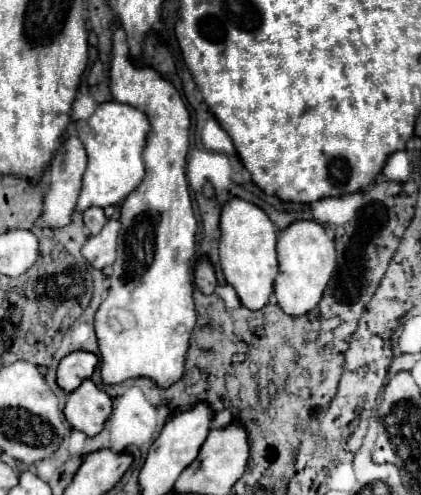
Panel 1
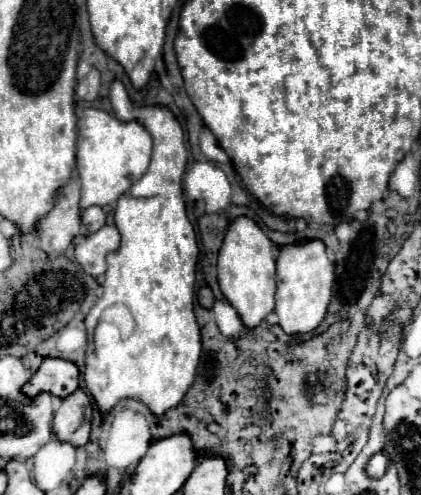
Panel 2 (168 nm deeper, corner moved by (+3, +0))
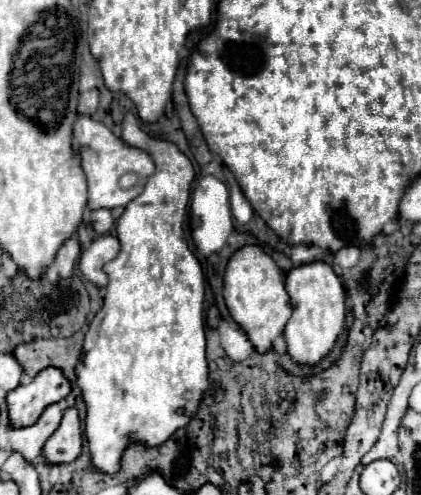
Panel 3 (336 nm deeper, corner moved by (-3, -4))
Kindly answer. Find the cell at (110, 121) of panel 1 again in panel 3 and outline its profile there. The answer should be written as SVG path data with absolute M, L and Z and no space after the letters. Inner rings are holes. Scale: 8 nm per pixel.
M78 117L78 121L74 123L72 149L80 155L80 165L86 175L86 181L88 181L88 207L90 209L100 209L100 207L114 209L114 207L128 205L136 195L142 193L144 181L156 169L146 151L126 145L104 123L94 121L90 117ZM126 173L136 173L140 177L140 181L130 189L120 187L120 177Z

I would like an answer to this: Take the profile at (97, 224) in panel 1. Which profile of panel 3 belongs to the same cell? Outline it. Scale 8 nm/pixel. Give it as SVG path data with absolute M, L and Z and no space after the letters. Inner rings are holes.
M96 209L96 211L92 211L90 213L90 221L92 221L92 227L94 227L94 231L98 235L108 233L108 229L114 225L110 209Z

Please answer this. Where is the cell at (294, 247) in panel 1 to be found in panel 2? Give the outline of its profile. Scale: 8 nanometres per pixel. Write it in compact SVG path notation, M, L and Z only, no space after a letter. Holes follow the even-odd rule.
M320 239L282 245L276 259L276 315L280 327L294 333L308 333L320 325L326 315L334 285L334 265L328 259L326 245Z

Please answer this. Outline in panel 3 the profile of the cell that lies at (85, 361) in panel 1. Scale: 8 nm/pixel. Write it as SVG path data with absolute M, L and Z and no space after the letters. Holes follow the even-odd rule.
M48 367L40 371L30 383L18 385L6 395L8 421L14 427L28 427L38 421L44 409L58 403L70 393L70 383L60 369Z

